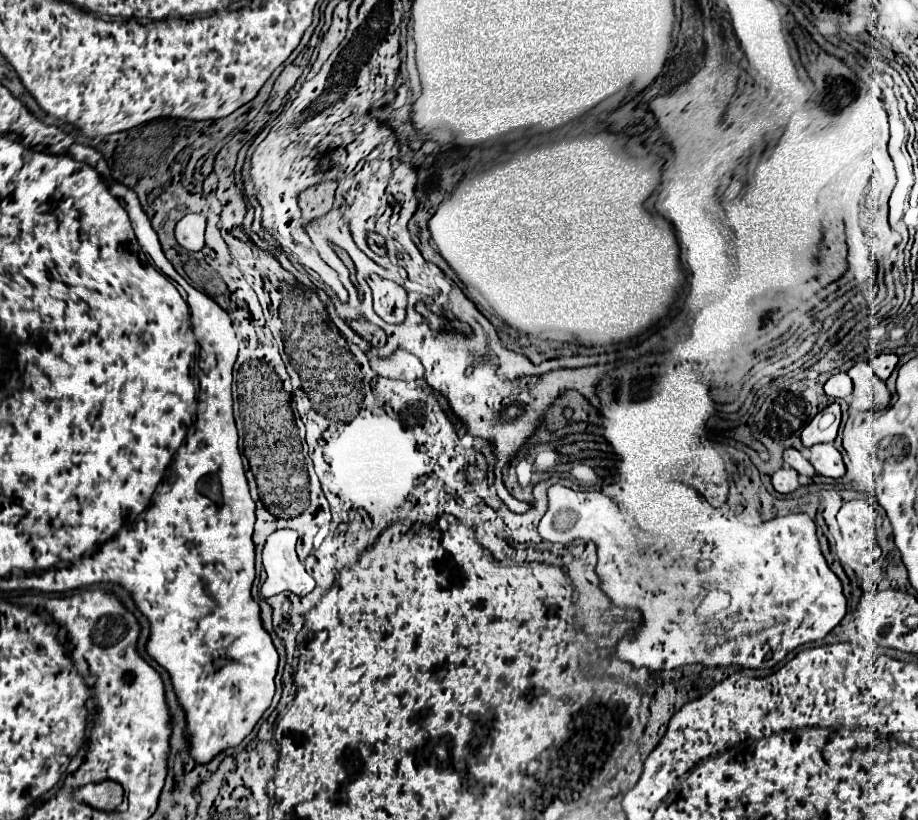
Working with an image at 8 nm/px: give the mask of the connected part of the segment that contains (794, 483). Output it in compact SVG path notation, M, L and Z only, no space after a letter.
M788 466L776 470L772 474L772 486L776 488L776 492L782 492L782 494L794 492L798 488L798 474L796 474L796 470L792 470Z

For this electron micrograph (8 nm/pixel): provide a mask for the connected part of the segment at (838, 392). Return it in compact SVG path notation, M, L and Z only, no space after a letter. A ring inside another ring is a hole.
M838 372L828 378L828 382L824 384L824 392L832 398L848 398L852 394L852 380L846 372Z

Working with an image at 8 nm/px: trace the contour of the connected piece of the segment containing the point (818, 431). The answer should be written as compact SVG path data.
M834 402L812 418L812 422L802 430L800 440L804 446L814 446L820 442L834 442L838 424L840 424L840 406L838 402Z

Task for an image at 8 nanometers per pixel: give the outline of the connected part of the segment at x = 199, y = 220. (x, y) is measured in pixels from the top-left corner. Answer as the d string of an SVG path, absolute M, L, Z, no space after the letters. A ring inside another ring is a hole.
M186 214L182 220L178 220L174 236L182 248L198 252L204 246L204 228L206 228L206 218L202 214Z

